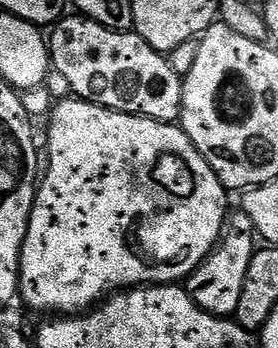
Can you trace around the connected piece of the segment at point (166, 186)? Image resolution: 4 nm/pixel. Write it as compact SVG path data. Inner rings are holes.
M63 99L52 108L46 125L45 172L37 185L35 206L31 212L19 260L18 296L21 301L23 297L29 308L36 309L39 313L47 313L43 315L79 315L98 306L108 295L120 291L182 282L215 250L215 244L219 242L219 236L223 233L223 224L229 212L229 193L219 182L219 176L211 170L207 160L199 154L197 147L193 147L189 135L184 133L178 124L154 121L148 117L134 117L132 113L118 113L115 109L106 109L93 104L92 101Z

